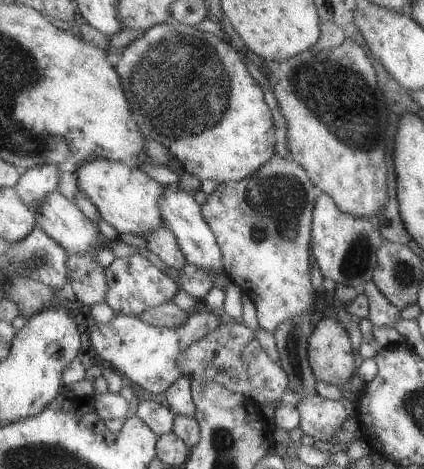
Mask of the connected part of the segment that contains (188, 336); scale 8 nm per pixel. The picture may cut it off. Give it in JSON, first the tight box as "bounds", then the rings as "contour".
{"bounds":[90,307,220,393],"contour":[[[205,307],[193,311],[187,325],[176,330],[149,325],[140,317],[116,315],[109,322],[95,322],[90,328],[90,340],[94,350],[102,360],[109,363],[110,368],[123,373],[150,393],[162,393],[184,376],[177,362],[178,354],[220,325],[218,317],[211,315],[210,309]]]}

